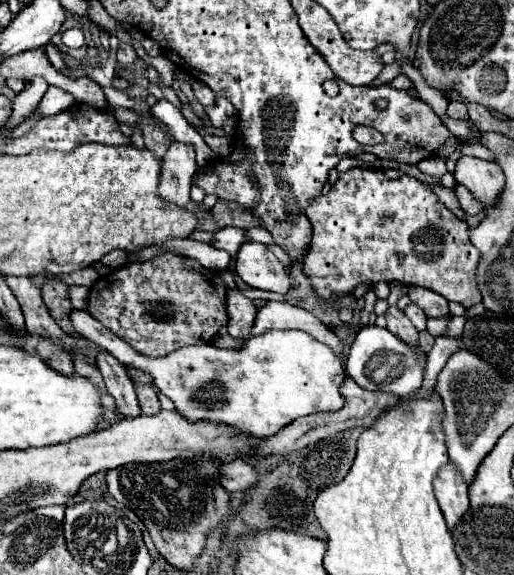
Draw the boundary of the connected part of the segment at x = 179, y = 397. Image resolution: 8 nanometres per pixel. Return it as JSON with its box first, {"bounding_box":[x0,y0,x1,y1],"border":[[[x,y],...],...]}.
{"bounding_box":[73,310,345,438],"border":[[[73,310],[73,328],[83,338],[109,350],[121,364],[149,374],[153,384],[175,404],[175,410],[191,422],[211,420],[255,438],[267,438],[297,418],[343,406],[339,384],[345,378],[345,370],[341,360],[329,346],[303,330],[267,330],[245,340],[241,348],[195,344],[163,358],[147,358],[85,310]]]}

